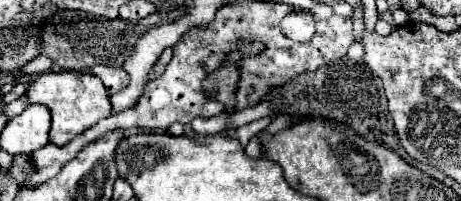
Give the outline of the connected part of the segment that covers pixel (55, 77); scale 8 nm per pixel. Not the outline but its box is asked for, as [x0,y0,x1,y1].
[28,71,110,147]

